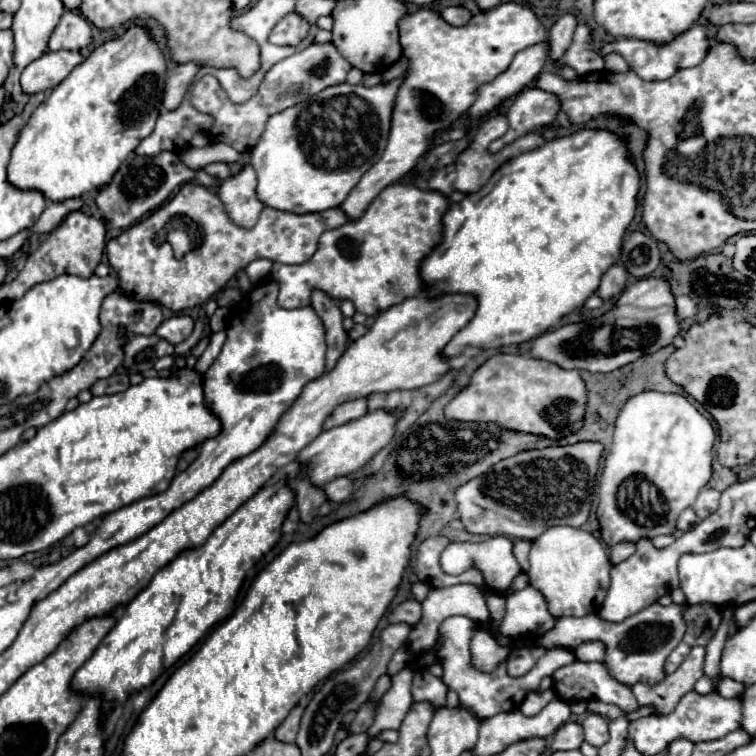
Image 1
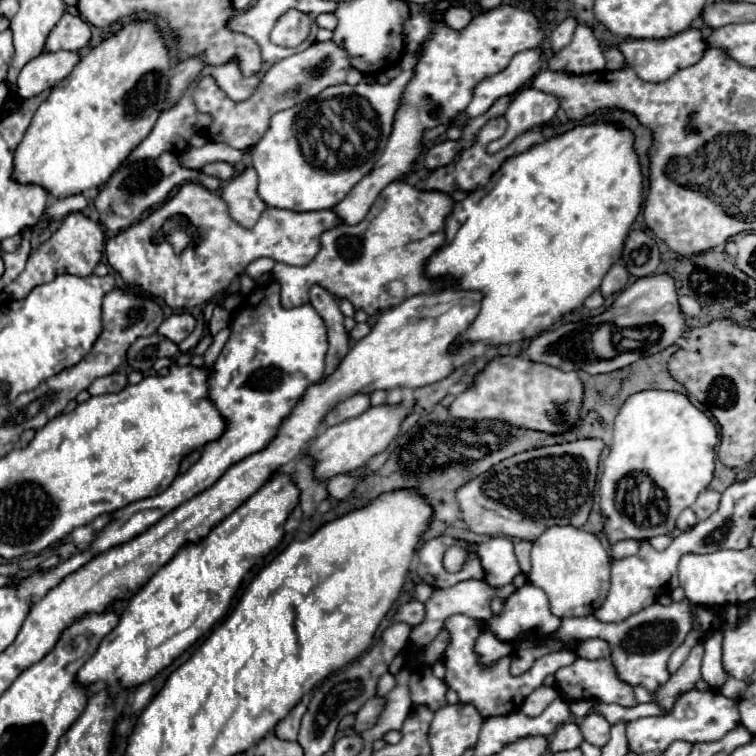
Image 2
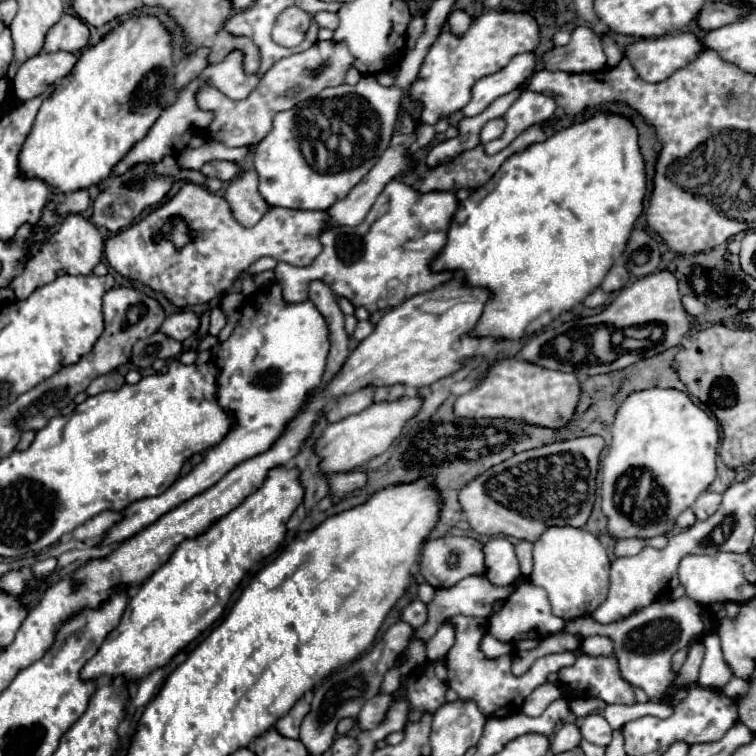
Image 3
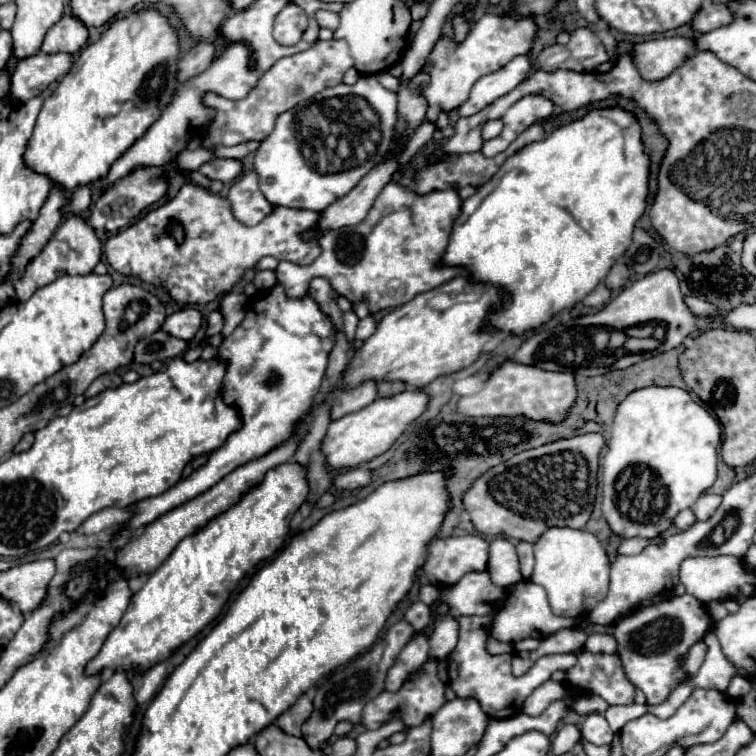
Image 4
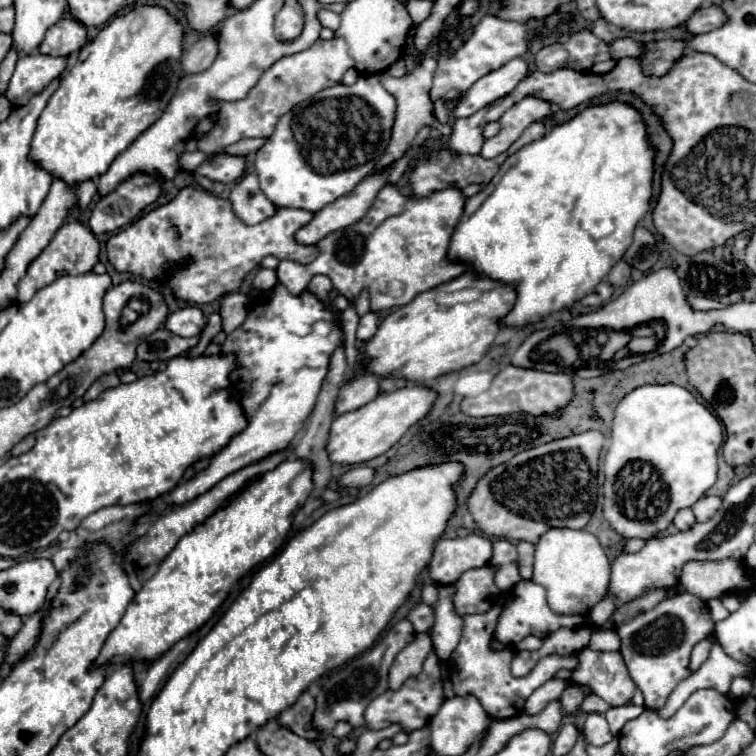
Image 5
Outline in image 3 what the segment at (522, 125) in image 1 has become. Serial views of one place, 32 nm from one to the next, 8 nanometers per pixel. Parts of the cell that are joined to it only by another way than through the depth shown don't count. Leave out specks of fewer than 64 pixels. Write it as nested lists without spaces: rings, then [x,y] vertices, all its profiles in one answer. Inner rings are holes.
[[[522,90],[520,98],[504,114],[504,120],[506,120],[504,134],[498,140],[488,142],[486,152],[488,154],[498,154],[518,134],[522,134],[526,128],[550,120],[552,114],[554,114],[554,110],[550,110],[550,106],[556,106],[550,96],[540,94],[540,92],[532,92],[532,90]]]

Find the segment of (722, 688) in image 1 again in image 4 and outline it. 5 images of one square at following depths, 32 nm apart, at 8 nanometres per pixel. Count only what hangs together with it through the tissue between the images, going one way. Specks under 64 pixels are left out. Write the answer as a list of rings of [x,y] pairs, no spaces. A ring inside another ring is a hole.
[[[734,676],[724,694],[738,700],[740,696],[746,696],[746,694],[748,694],[748,688],[752,688],[752,686],[750,686],[750,680],[744,680],[742,676]]]

